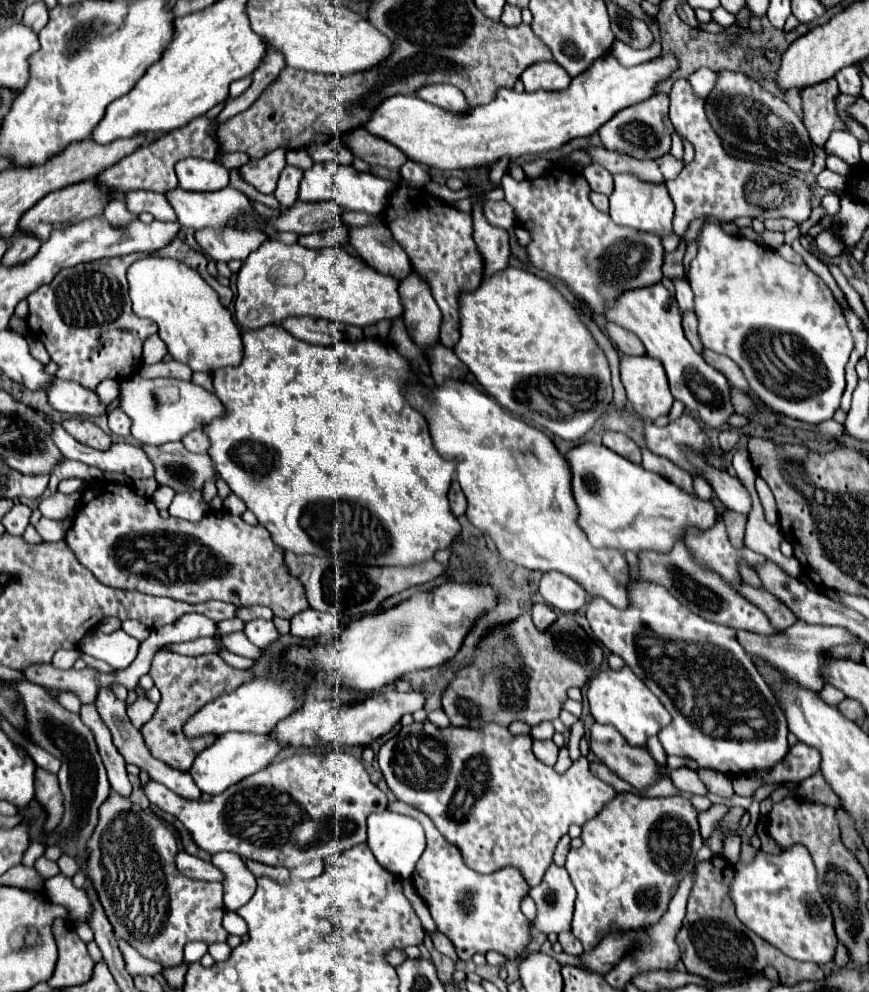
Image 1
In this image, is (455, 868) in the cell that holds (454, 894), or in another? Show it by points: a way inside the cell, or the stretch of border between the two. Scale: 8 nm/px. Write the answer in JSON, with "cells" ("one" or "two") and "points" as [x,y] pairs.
{"cells":"one","points":[[445,880]]}

